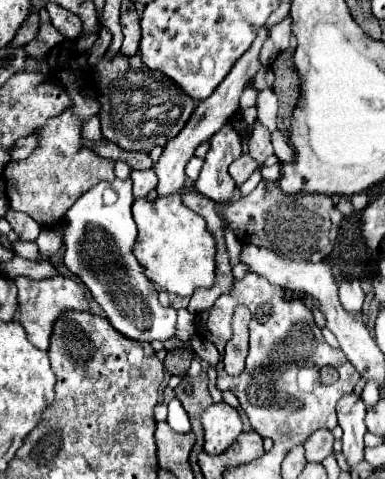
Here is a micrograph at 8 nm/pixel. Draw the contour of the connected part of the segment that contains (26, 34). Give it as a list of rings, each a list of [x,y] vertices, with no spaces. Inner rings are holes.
[[[31,14],[31,16],[21,24],[21,28],[17,30],[17,34],[15,34],[15,38],[13,38],[13,42],[11,42],[9,46],[17,48],[17,46],[21,46],[21,44],[27,44],[29,40],[35,38],[35,34],[37,34],[37,14]]]

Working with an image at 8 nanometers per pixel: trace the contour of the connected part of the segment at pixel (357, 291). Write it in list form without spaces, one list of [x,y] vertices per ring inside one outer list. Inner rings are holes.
[[[343,280],[339,286],[339,298],[345,310],[361,310],[363,304],[363,290],[359,286],[359,280]]]

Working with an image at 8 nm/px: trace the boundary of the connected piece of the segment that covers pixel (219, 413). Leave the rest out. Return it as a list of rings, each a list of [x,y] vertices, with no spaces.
[[[225,402],[211,404],[201,414],[201,424],[203,424],[203,430],[205,430],[203,450],[207,454],[225,452],[243,430],[237,410],[231,408],[229,404],[225,404]]]

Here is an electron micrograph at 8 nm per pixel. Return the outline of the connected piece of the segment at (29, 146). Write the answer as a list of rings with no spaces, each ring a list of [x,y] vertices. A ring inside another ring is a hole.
[[[33,136],[19,138],[19,140],[15,142],[15,146],[13,146],[13,150],[9,150],[9,154],[11,154],[11,162],[17,162],[17,160],[27,158],[27,156],[33,152],[35,146],[37,146],[37,140],[35,140]]]

